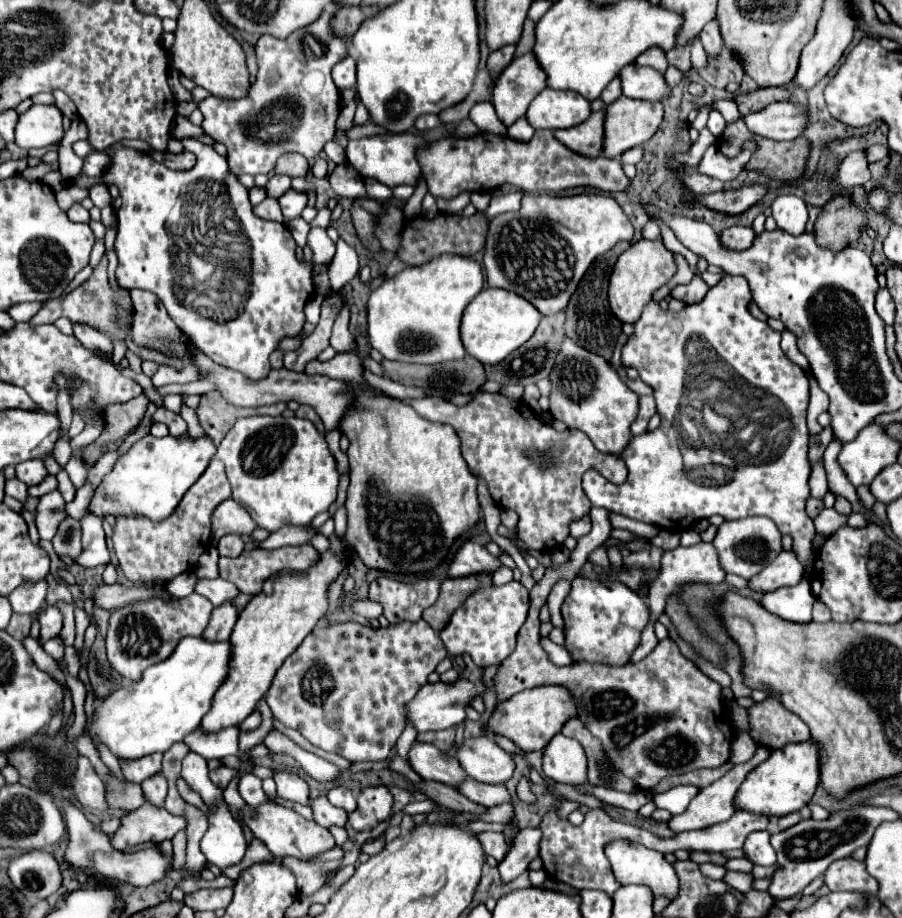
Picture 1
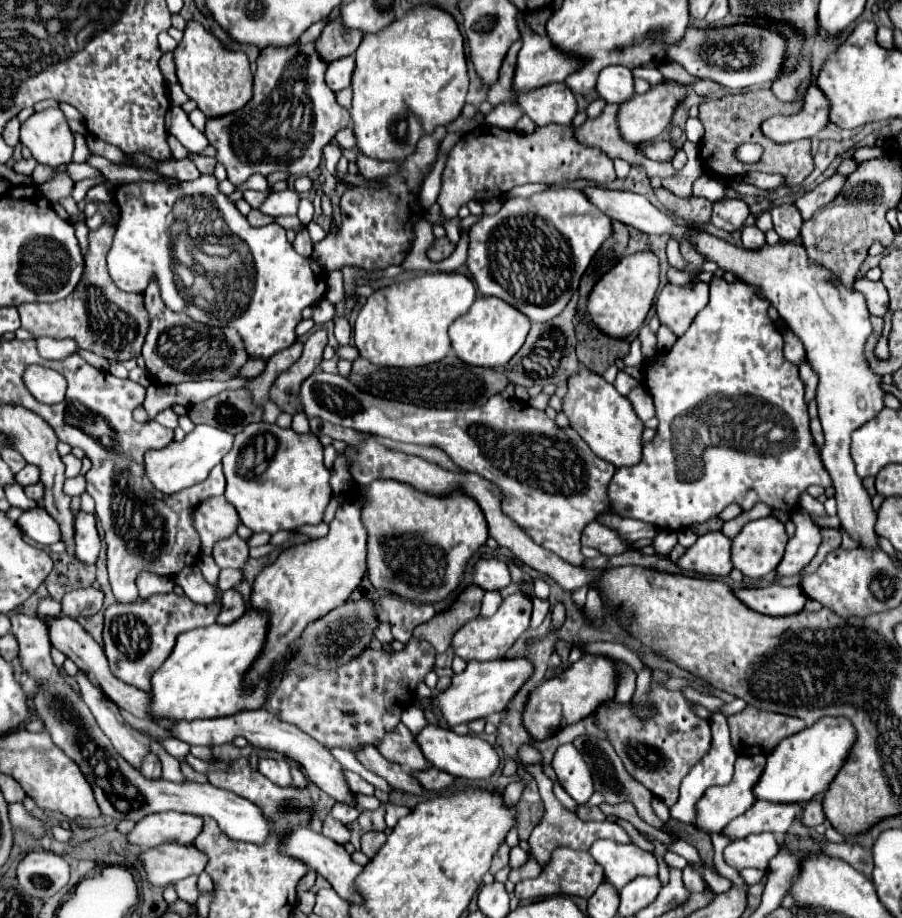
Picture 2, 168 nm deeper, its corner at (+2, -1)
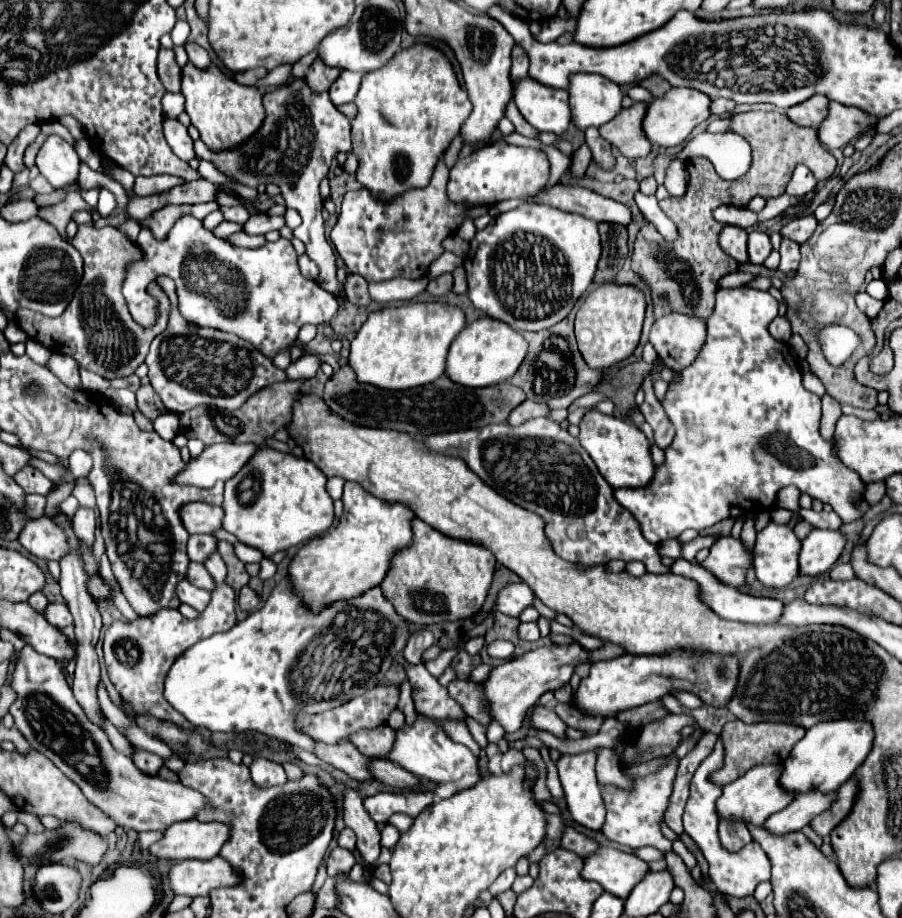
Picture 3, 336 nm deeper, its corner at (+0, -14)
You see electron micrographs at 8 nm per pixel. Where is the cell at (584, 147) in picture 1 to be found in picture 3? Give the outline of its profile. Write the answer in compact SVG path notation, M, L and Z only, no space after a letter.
M634 102L630 108L620 110L608 124L600 126L600 136L604 136L616 150L632 160L648 156L652 148L648 138L644 138L644 132L640 132L644 110L644 102Z

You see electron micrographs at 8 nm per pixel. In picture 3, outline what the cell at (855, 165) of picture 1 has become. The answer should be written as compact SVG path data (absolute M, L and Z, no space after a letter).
M804 214L804 216L798 216L798 218L790 220L788 224L784 224L782 230L780 230L780 234L804 244L812 236L814 230L816 230L816 218L814 218L814 214Z

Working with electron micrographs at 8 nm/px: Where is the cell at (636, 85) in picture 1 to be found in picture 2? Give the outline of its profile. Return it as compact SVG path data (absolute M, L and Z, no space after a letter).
M608 65L596 81L596 93L606 103L622 103L634 95L634 79L628 67Z

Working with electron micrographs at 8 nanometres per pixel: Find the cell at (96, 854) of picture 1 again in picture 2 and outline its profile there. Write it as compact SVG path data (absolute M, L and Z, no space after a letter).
M168 843L144 851L140 861L146 869L148 881L156 887L166 887L184 877L200 875L208 863L208 857L194 845Z

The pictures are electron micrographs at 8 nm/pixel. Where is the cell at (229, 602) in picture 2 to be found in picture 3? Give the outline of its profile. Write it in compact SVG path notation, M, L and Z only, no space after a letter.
M244 586L238 594L238 606L244 610L244 612L254 612L256 606L258 606L258 596L254 594L254 590L250 590L248 586Z

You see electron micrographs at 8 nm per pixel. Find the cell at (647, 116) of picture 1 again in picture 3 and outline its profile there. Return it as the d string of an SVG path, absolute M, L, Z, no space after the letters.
M670 88L664 96L654 98L648 104L646 116L642 120L642 130L654 146L674 148L674 146L680 146L688 138L694 126L698 126L710 116L708 108L710 108L710 96L706 96L704 92L698 92L692 88Z

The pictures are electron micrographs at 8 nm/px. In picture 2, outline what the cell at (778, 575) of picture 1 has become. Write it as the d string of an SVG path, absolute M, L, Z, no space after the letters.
M798 507L794 509L794 513L790 513L792 523L796 525L796 533L790 537L788 545L786 545L786 553L784 559L778 565L778 575L796 575L800 573L816 555L820 543L822 543L822 535L820 535L820 527L810 519L810 515Z

